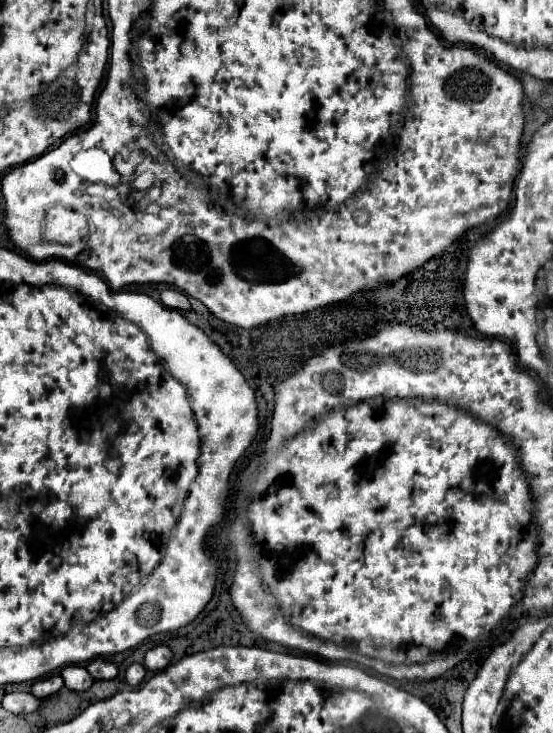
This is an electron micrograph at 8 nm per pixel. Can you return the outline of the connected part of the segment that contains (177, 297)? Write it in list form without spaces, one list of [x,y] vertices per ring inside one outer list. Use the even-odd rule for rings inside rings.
[[[164,290],[160,298],[162,298],[162,302],[164,302],[168,308],[176,308],[176,310],[180,310],[180,312],[190,310],[188,298],[186,298],[182,292],[178,292],[178,290]]]

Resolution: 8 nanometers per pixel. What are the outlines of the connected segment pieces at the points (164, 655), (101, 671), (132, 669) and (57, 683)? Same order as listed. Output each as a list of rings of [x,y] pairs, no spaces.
[[[160,644],[160,646],[154,646],[154,648],[150,648],[150,650],[146,652],[144,666],[146,666],[148,670],[160,672],[160,670],[164,670],[164,668],[170,664],[170,660],[172,660],[172,650],[170,650],[168,646]]]
[[[96,658],[96,660],[88,662],[86,670],[94,676],[94,680],[112,680],[118,674],[118,666],[104,658]]]
[[[132,664],[126,670],[126,682],[130,686],[140,686],[144,682],[144,676],[146,676],[146,670],[144,670],[142,664]]]
[[[50,674],[42,680],[36,680],[32,684],[32,694],[38,698],[48,698],[50,694],[56,694],[64,686],[64,680],[60,674]]]

